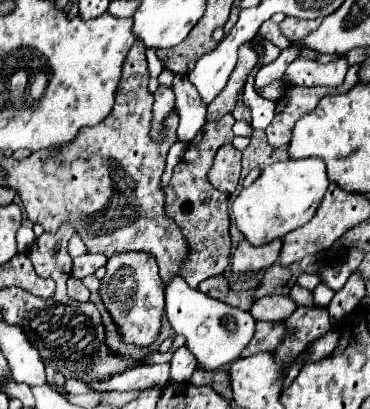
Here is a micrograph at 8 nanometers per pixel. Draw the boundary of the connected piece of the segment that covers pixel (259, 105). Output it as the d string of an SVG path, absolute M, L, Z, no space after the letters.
M256 34L252 42L257 47L256 52L258 54L258 62L248 76L245 84L243 100L244 104L249 106L251 111L252 127L254 129L265 131L274 118L276 103L260 97L254 89L255 76L261 68L259 60L263 38L259 34Z

